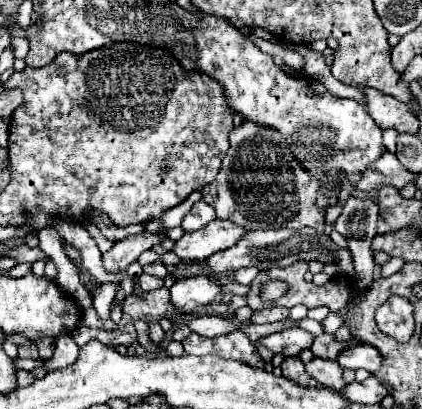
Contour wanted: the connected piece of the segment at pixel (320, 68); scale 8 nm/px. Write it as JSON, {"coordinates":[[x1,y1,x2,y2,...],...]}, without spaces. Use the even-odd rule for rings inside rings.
{"coordinates":[[296,45,294,51,300,51,300,53,306,57,304,73,306,73,308,77,314,77,314,79,322,81,322,85,326,85,326,89,328,89,330,93,334,93,336,97,350,97,350,99,354,99,354,101,358,101,360,105,366,107,364,97,362,97,362,91,356,89,356,87,350,87,350,85,342,85,342,81,338,81,338,79,330,73,330,69,328,69,322,53,314,53,314,51,310,51,310,49,304,47,304,45]]}

